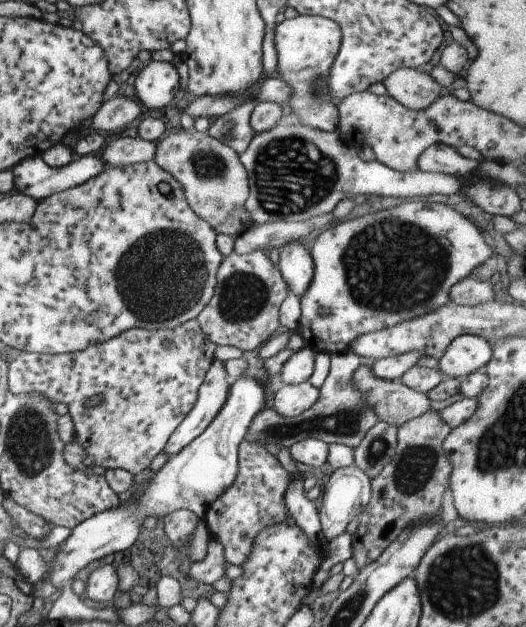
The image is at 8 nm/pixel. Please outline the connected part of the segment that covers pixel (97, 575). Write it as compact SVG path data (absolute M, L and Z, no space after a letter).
M106 564L91 573L83 597L88 603L92 602L96 606L103 607L115 596L117 584L119 584L117 568L112 564Z

